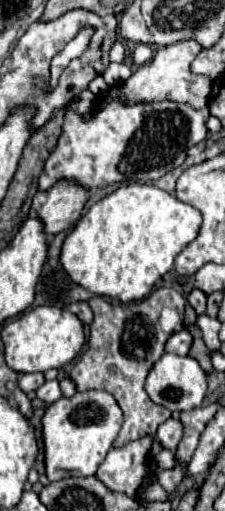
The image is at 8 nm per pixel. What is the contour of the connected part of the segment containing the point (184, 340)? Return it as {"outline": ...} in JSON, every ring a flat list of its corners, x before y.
{"outline":[[188,330,174,332,166,342,166,352,174,352,178,356,188,356,188,350,192,346,192,334]]}

